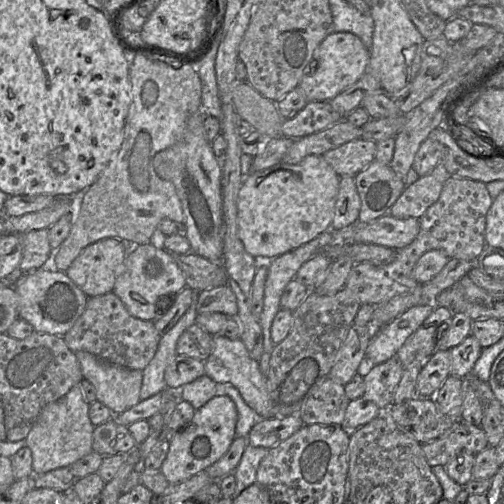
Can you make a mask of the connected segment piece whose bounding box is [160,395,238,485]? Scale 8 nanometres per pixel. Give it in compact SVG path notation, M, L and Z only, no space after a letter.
M226 395L214 396L204 406L197 409L192 422L174 436L169 437L169 449L160 468L160 472L169 485L188 480L218 461L229 450L236 437L237 420L236 405Z

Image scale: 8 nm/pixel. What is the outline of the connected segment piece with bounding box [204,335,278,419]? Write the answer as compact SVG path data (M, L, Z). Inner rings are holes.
M225 335L212 336L212 351L209 357L204 361L205 375L210 377L216 383L231 383L240 392L246 404L252 408L259 419L272 419L278 417L278 405L271 398L267 379L260 370L259 362L252 359L240 338L230 339Z

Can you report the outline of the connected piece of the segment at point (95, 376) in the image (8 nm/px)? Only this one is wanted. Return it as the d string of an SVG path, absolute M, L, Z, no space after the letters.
M86 351L75 356L83 379L95 388L96 401L108 407L113 416L140 402L142 371L108 363Z

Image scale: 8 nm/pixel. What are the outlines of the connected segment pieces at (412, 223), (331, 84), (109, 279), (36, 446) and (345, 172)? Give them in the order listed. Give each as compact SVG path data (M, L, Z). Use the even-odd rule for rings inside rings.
M386 214L372 222L356 222L335 231L332 244L374 244L399 250L411 244L418 233L419 219L397 219Z
M332 32L315 49L313 59L298 85L308 100L329 101L347 87L357 82L367 71L370 49L350 32Z
M105 238L85 247L65 274L87 299L104 295L113 291L127 254L128 244Z
M81 385L73 386L60 399L47 404L37 416L25 446L32 453L33 475L41 475L58 468L68 468L92 452L94 426L88 416L89 404L83 400Z
M355 139L331 149L322 156L339 177L355 177L375 160L376 142Z

